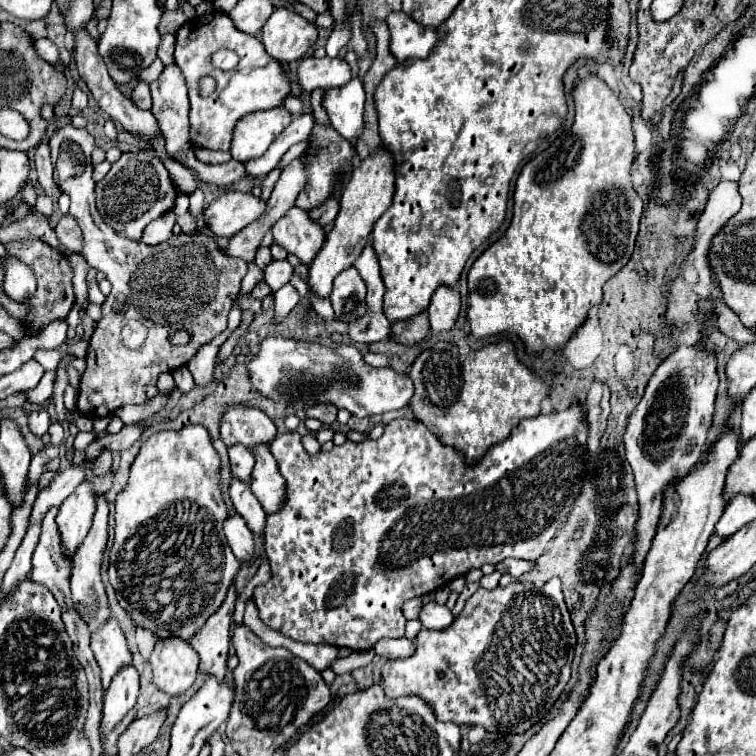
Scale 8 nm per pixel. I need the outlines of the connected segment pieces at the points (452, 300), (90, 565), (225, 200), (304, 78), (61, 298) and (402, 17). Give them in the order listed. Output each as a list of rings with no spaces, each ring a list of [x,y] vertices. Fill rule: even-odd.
[[[440,285],[432,295],[432,301],[428,307],[432,331],[434,333],[448,331],[454,325],[458,313],[460,313],[460,293],[456,289]]]
[[[106,493],[98,495],[96,499],[96,513],[94,513],[94,523],[84,537],[80,549],[76,549],[76,557],[72,559],[72,577],[70,577],[70,587],[72,587],[72,603],[80,611],[80,615],[90,623],[90,625],[102,625],[106,617],[110,615],[108,599],[104,585],[100,581],[100,565],[102,565],[102,555],[108,543],[108,501]]]
[[[230,191],[214,199],[204,211],[206,223],[214,235],[232,237],[246,225],[260,219],[266,211],[266,201],[252,193]]]
[[[328,55],[318,59],[318,57],[308,57],[298,65],[298,83],[304,91],[314,91],[314,89],[332,89],[348,83],[348,63],[346,59],[334,57],[330,59]]]
[[[28,237],[20,243],[6,243],[8,247],[8,253],[14,253],[18,255],[36,275],[36,293],[26,301],[28,305],[32,305],[32,313],[28,317],[28,327],[40,331],[44,329],[50,321],[54,319],[64,319],[68,315],[68,311],[72,309],[72,303],[74,303],[74,291],[72,291],[72,271],[68,267],[68,261],[66,257],[52,249],[48,243],[44,243],[42,239],[38,237]]]
[[[404,11],[388,13],[390,27],[390,51],[398,61],[406,61],[410,57],[428,57],[432,47],[438,41],[438,27],[424,29],[418,21],[412,21]]]

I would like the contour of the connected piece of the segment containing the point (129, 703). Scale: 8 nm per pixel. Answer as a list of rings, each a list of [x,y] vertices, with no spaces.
[[[126,665],[112,677],[112,687],[104,695],[102,711],[102,737],[136,705],[138,699],[138,673],[134,665]]]

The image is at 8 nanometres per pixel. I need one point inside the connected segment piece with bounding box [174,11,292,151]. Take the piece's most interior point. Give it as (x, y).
(259, 82)

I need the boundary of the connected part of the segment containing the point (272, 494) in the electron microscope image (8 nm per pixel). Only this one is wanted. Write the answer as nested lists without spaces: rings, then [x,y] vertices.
[[[258,445],[254,449],[254,455],[256,455],[256,465],[252,471],[250,489],[254,497],[260,501],[266,515],[272,515],[276,513],[276,509],[280,509],[280,505],[284,505],[286,497],[284,477],[280,475],[278,465],[266,445]]]

